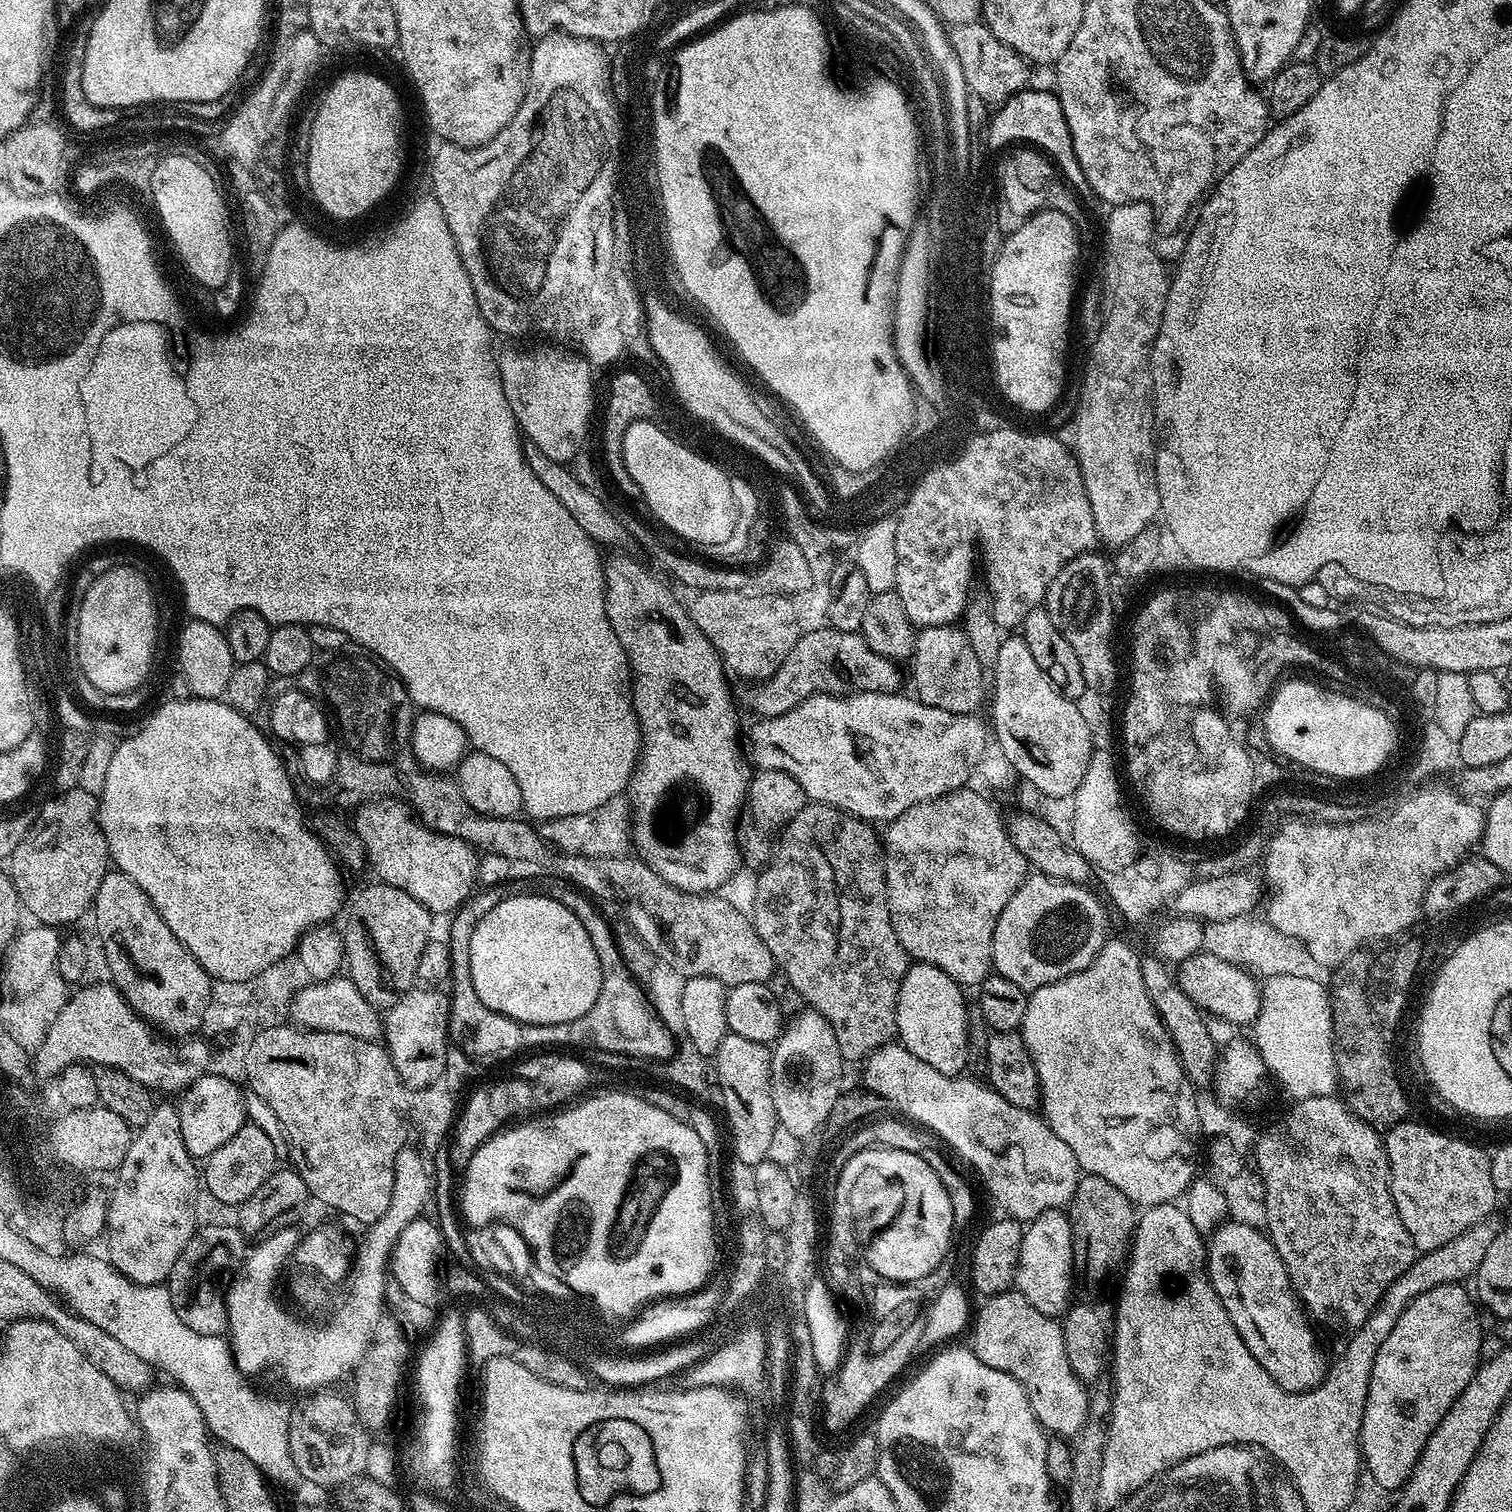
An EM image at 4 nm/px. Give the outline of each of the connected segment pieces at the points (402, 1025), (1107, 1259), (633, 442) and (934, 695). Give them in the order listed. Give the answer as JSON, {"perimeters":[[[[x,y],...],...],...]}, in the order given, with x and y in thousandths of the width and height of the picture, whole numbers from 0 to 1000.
{"perimeters":[[[[273,652],[265,658],[261,666],[256,667],[253,672],[253,690],[256,693],[261,708],[266,713],[271,721],[280,721],[288,716],[295,705],[298,695],[296,684],[297,659],[288,652]]],[[[715,777],[709,794],[705,798],[706,808],[709,812],[709,841],[711,849],[720,857],[725,857],[730,852],[733,843],[741,838],[747,827],[753,806],[752,800],[739,787],[734,784],[731,779]]],[[[421,280],[416,284],[415,304],[414,311],[424,325],[424,331],[429,333],[429,337],[446,355],[451,357],[458,354],[456,360],[458,357],[479,357],[484,352],[484,347],[488,343],[488,329],[471,307],[456,301],[452,295],[444,294],[429,280]]],[[[624,413],[623,414],[615,414],[609,415],[605,419],[606,424],[603,428],[602,440],[603,439],[603,452],[604,460],[612,467],[620,470],[628,470],[631,472],[643,472],[646,470],[646,468],[652,463],[652,453],[651,444],[647,440],[647,435],[644,433],[644,427],[642,427],[640,421],[637,415]]]]}

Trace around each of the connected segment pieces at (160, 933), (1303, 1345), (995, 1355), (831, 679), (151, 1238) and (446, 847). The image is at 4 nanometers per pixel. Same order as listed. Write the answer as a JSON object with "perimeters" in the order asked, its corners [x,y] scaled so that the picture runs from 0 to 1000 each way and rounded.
{"perimeters":[[[[72,575],[67,581],[67,586],[65,586],[63,597],[62,599],[62,606],[63,603],[63,616],[69,624],[67,630],[71,633],[73,638],[73,648],[77,651],[87,665],[95,675],[98,675],[101,680],[110,684],[114,687],[124,687],[133,682],[134,676],[134,669],[136,668],[137,663],[139,661],[141,647],[137,642],[115,620],[112,612],[107,610],[107,604],[102,602],[99,594],[94,591],[94,586],[89,583],[83,578]]],[[[813,806],[807,810],[798,820],[798,838],[799,847],[803,851],[808,864],[811,864],[811,869],[813,869],[813,874],[816,874],[816,880],[824,888],[824,893],[832,898],[832,901],[851,921],[865,921],[871,918],[876,913],[877,899],[876,894],[870,887],[871,879],[868,874],[864,870],[860,862],[857,858],[849,840],[849,835],[845,827],[833,812],[827,812],[825,810],[819,810]]],[[[673,853],[661,854],[650,862],[648,868],[645,868],[642,879],[642,891],[646,897],[652,903],[668,909],[677,917],[681,925],[681,933],[684,933],[691,948],[698,951],[711,951],[720,937],[720,919],[708,906],[702,876],[696,871],[684,866]]],[[[543,414],[538,418],[532,417],[525,425],[525,430],[520,433],[520,438],[506,450],[495,451],[488,458],[490,469],[498,471],[498,474],[507,475],[525,470],[536,460],[563,460],[565,458],[595,458],[595,444],[593,437],[578,433],[568,418],[558,418],[554,415]]],[[[104,729],[103,732],[101,732],[99,739],[97,739],[97,742],[89,747],[87,755],[86,755],[86,761],[83,761],[83,766],[79,769],[79,772],[76,776],[76,778],[77,786],[75,787],[74,791],[73,788],[73,793],[71,794],[71,809],[70,810],[71,828],[70,827],[70,833],[71,835],[77,838],[84,847],[88,847],[90,849],[108,849],[111,846],[112,840],[115,840],[115,835],[118,835],[118,829],[120,829],[120,826],[123,825],[123,821],[126,821],[126,819],[129,816],[131,812],[131,808],[130,808],[130,783],[131,786],[131,770],[128,765],[123,761],[123,755],[120,755],[119,737],[116,729]]],[[[246,528],[239,531],[235,537],[235,550],[239,553],[239,560],[243,566],[243,573],[249,576],[248,581],[251,584],[257,585],[263,589],[269,589],[271,594],[276,594],[276,597],[279,597],[279,599],[282,599],[284,603],[289,606],[294,605],[296,606],[301,604],[304,599],[313,592],[312,585],[315,584],[316,571],[316,564],[314,561],[312,561],[308,557],[300,553],[290,552],[286,548],[278,544],[272,534],[264,528]]]]}

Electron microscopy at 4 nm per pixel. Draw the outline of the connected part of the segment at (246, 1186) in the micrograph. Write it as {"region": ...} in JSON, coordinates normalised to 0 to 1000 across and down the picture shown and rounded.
{"region":[[[163,742],[152,755],[147,755],[147,758],[134,768],[134,783],[138,785],[138,790],[144,796],[158,798],[163,795],[165,790],[168,790],[168,787],[171,787],[183,772],[184,767],[178,751],[169,743]]]}

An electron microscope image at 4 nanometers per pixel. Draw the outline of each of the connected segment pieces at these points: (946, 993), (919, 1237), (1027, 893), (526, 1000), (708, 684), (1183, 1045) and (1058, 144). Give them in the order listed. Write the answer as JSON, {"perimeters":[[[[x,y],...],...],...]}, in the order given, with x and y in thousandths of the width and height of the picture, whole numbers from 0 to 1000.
{"perimeters":[[[[608,636],[601,637],[601,643],[597,647],[597,652],[594,655],[593,663],[593,684],[595,690],[597,690],[604,700],[610,700],[612,705],[618,705],[620,710],[626,712],[636,711],[641,706],[640,690],[639,681],[640,681],[640,664],[638,661],[638,654],[628,644],[623,644],[620,639],[615,639]]],[[[571,759],[556,772],[558,780],[564,780],[569,775],[582,772],[582,775],[592,776],[598,780],[601,786],[601,796],[598,796],[598,804],[587,812],[587,817],[582,817],[573,826],[573,836],[582,843],[581,846],[591,849],[605,850],[611,847],[624,833],[631,815],[631,800],[628,800],[628,792],[626,784],[620,782],[620,776],[612,771],[608,762],[600,762],[585,759]]],[[[681,579],[677,585],[671,591],[671,594],[665,597],[665,602],[660,604],[660,612],[657,612],[656,626],[656,640],[658,645],[665,647],[665,649],[671,649],[671,652],[682,657],[694,649],[700,649],[721,639],[721,636],[734,619],[733,603],[721,588],[722,587],[708,585],[700,581]]],[[[364,591],[329,595],[311,620],[311,646],[321,665],[348,677],[380,676],[398,655],[398,642],[388,612]]],[[[407,364],[405,368],[399,370],[399,395],[401,396],[401,409],[403,409],[403,414],[406,414],[406,419],[409,419],[409,425],[411,425],[411,430],[414,430],[415,433],[415,439],[418,442],[418,464],[421,474],[423,478],[423,485],[427,485],[427,488],[431,487],[484,487],[485,489],[491,489],[491,480],[489,476],[487,474],[488,472],[488,466],[485,462],[485,458],[481,456],[482,448],[480,446],[480,442],[478,438],[476,437],[476,433],[472,430],[471,425],[462,417],[462,414],[456,409],[454,401],[428,376],[429,374],[425,370],[420,370],[418,368]]],[[[759,630],[754,633],[754,644],[755,649],[758,651],[761,664],[767,675],[772,680],[774,688],[780,697],[780,704],[786,712],[789,720],[796,721],[801,718],[804,712],[804,702],[806,700],[806,693],[796,676],[797,673],[791,664],[787,663],[783,655],[778,651],[777,646],[772,637],[763,630]]],[[[681,57],[676,61],[671,62],[658,72],[659,77],[653,82],[653,95],[656,98],[663,99],[674,94],[690,101],[700,112],[700,116],[708,122],[714,131],[722,130],[722,124],[716,115],[716,110],[713,110],[713,104],[710,102],[708,83],[705,81],[705,75],[702,75],[701,65],[698,60],[690,61],[688,58]]]]}

